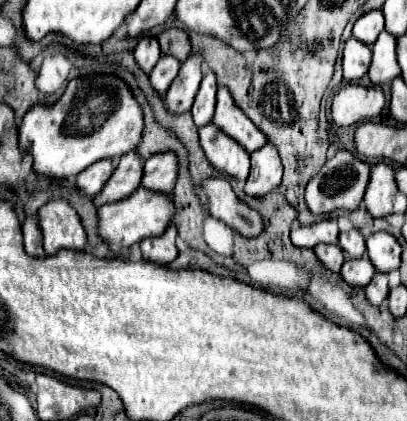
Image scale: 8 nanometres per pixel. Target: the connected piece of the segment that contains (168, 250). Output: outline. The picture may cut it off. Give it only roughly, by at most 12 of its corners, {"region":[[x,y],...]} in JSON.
{"region":[[176,226],[142,240],[144,260],[170,264],[178,256]]}

